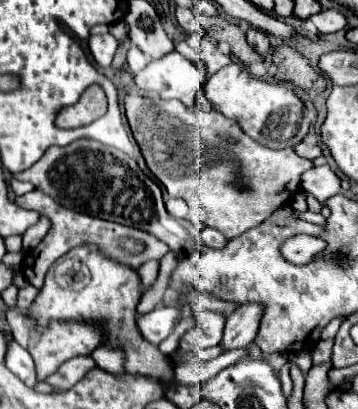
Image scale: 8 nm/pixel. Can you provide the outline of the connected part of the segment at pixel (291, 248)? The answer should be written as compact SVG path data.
M293 235L279 247L279 251L283 257L287 257L287 261L295 265L305 265L307 261L311 263L321 251L325 251L325 247L327 243L321 237Z

